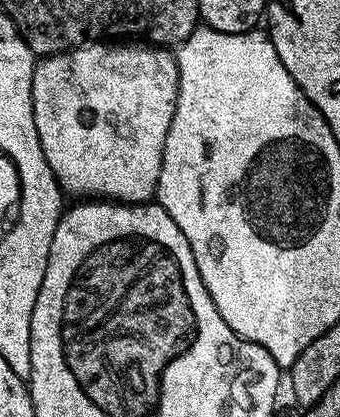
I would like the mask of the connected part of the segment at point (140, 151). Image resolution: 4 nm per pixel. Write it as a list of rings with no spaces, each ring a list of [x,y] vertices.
[[[90,43],[80,49],[41,57],[33,66],[31,103],[47,167],[51,167],[62,194],[70,193],[73,199],[104,199],[127,205],[152,202],[159,183],[167,131],[175,115],[177,91],[177,58],[165,47]]]

